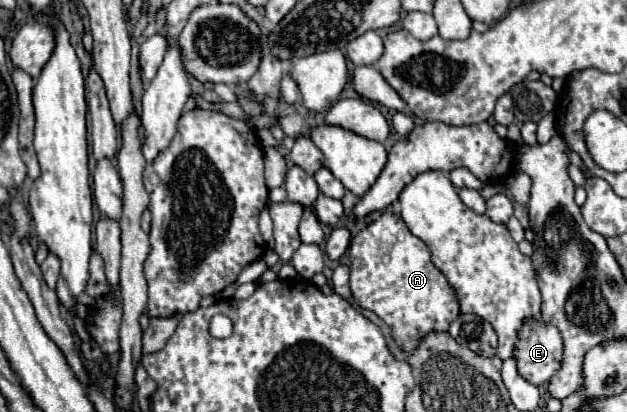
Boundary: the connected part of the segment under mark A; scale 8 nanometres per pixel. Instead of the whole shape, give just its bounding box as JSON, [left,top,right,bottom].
[351,211,459,353]

